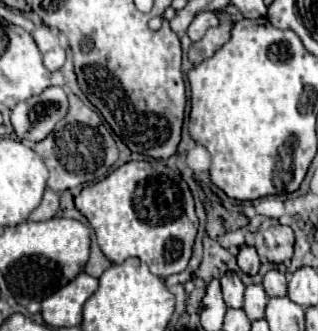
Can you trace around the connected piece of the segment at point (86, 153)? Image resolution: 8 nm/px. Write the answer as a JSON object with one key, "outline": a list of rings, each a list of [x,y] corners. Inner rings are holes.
{"outline":[[[73,93],[69,95],[67,117],[59,121],[55,131],[51,131],[41,143],[35,143],[33,149],[35,153],[39,153],[39,157],[45,161],[49,169],[47,187],[51,187],[57,193],[63,189],[71,189],[83,183],[95,183],[103,179],[113,167],[113,163],[117,161],[117,145],[111,131],[103,125],[99,113],[93,107],[87,107],[83,101],[79,101]]]}

